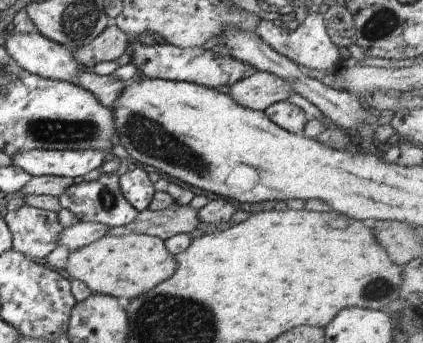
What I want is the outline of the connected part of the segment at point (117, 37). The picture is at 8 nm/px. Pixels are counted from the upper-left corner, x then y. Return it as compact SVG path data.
M111 22L96 39L72 52L73 56L90 70L100 62L114 62L128 47L126 35L125 31Z

